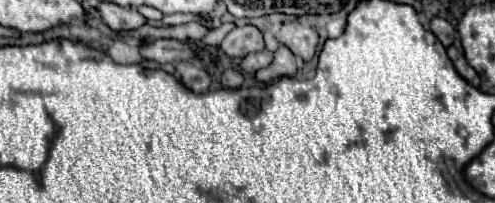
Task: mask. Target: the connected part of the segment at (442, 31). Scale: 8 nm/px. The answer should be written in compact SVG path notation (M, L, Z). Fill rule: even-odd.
M434 17L434 19L430 21L430 31L440 39L440 43L442 43L444 47L450 47L452 41L454 41L454 35L456 35L454 27L452 27L448 21L440 19L440 17Z

